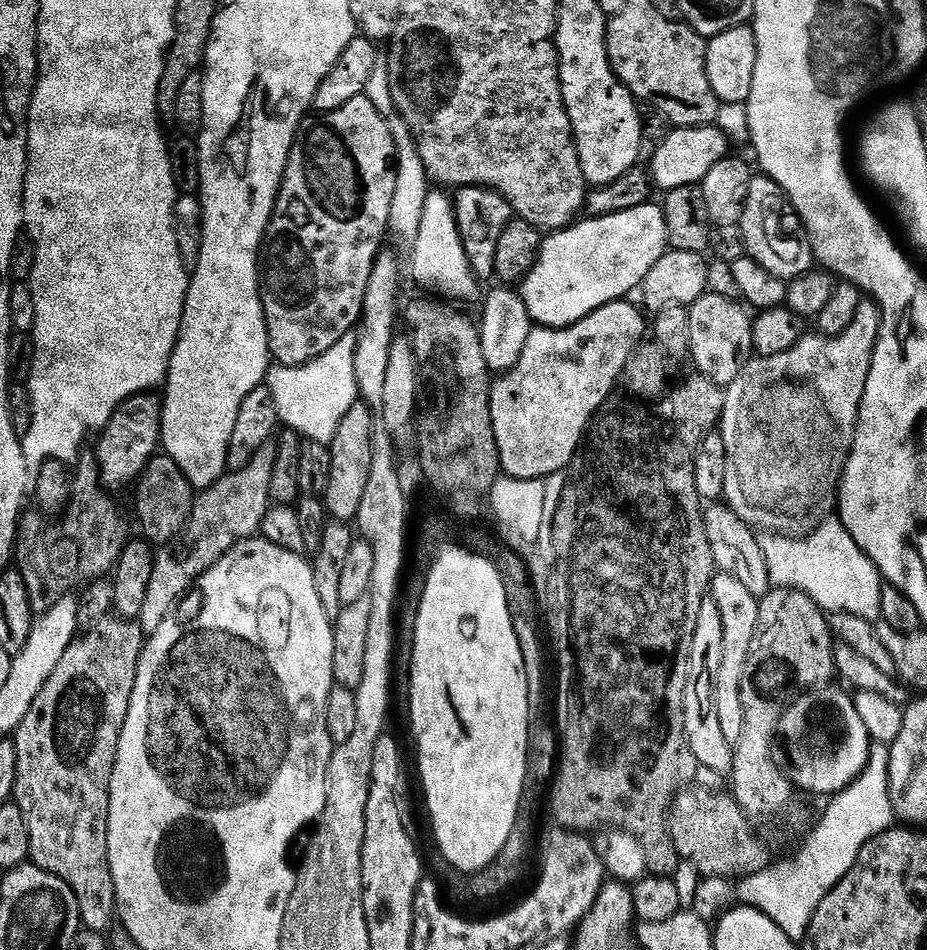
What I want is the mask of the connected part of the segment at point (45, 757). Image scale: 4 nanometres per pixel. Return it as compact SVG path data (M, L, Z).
M107 618L98 622L93 629L85 631L83 635L73 640L66 650L66 654L62 654L62 662L58 662L54 674L50 674L50 682L46 682L46 686L42 686L42 694L38 694L38 698L34 698L34 706L30 706L30 714L26 714L26 718L22 718L22 726L14 734L18 750L18 778L14 802L22 810L22 818L26 818L26 830L30 830L28 859L36 867L62 878L62 882L66 882L66 886L70 886L70 890L74 890L74 898L78 898L78 914L81 925L89 932L107 933L113 927L118 916L114 878L110 874L110 862L108 861L110 790L112 789L112 771L116 765L116 755L118 754L118 742L130 710L130 702L136 685L138 662L145 643L146 633L140 629L139 623L135 620Z

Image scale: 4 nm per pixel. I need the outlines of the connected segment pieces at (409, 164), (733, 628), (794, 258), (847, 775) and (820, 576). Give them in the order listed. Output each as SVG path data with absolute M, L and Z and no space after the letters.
M377 70L375 72L366 86L364 95L370 98L370 102L374 102L378 114L382 114L382 118L386 120L386 126L390 126L390 134L396 143L394 202L390 206L388 226L393 237L396 235L405 246L411 246L416 243L416 239L420 233L422 214L424 213L426 198L430 191L430 181L426 170L422 166L422 158L418 158L416 140L406 126L402 114L398 114L398 110L394 106L394 98L390 98L390 78L388 77L387 71Z
M717 571L712 578L710 599L718 606L722 617L722 662L714 677L714 706L718 710L718 719L726 742L736 745L742 738L742 729L746 722L742 711L742 670L746 667L746 658L750 658L750 642L754 642L754 630L758 627L759 599L746 590L743 582L738 582L731 574Z
M763 174L753 175L750 190L746 190L746 202L739 222L744 239L744 250L752 257L758 266L770 270L785 282L798 278L802 274L813 271L814 257L812 246L805 240L804 225L796 208L788 201L788 196L768 176Z
M832 687L814 688L793 699L784 711L779 730L782 740L788 743L788 760L792 763L790 779L793 785L801 793L813 792L823 798L831 798L842 789L850 787L868 765L868 754L874 747L866 726L858 716L853 697L843 687Z
M829 518L823 524L818 525L809 536L777 536L775 534L764 534L760 536L760 545L762 546L762 554L766 554L766 570L770 574L770 582L772 588L797 588L806 594L810 594L810 598L814 598L814 602L818 602L818 606L825 614L834 612L845 612L846 614L854 614L863 620L877 621L880 619L880 607L882 606L882 577L879 570L874 566L874 562L863 552L854 542L854 538L846 530L846 526L841 524L839 519Z

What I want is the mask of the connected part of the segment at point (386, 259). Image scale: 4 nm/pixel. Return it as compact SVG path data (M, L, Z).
M387 252L380 253L371 271L369 285L366 286L366 298L363 299L363 314L354 358L355 380L358 382L359 397L375 415L382 412L384 405L383 392L386 387L387 363L390 362L390 346L396 337L394 324L396 320L398 322L398 308L396 312L395 306L399 286L399 264Z

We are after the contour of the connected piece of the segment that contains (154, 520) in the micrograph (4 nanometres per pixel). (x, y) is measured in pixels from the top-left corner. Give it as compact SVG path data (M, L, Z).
M157 454L146 466L146 470L140 473L135 485L136 492L136 520L140 523L143 539L156 546L163 546L173 543L183 533L188 526L188 519L192 513L192 501L194 499L194 489L190 481L184 477L178 462L166 454Z

